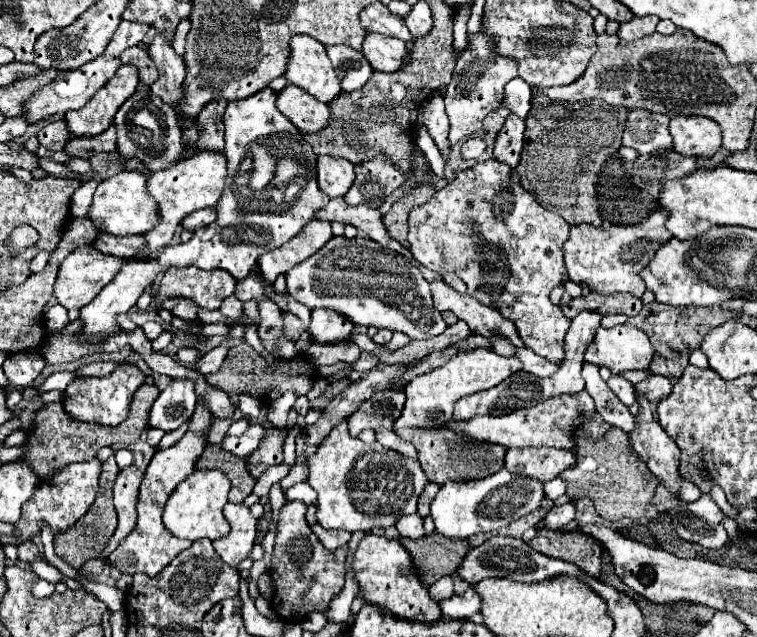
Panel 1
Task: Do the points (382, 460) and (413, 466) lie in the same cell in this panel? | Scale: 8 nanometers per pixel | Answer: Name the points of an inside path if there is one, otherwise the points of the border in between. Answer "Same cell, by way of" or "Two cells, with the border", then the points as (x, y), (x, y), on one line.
Same cell, by way of (398, 461)

